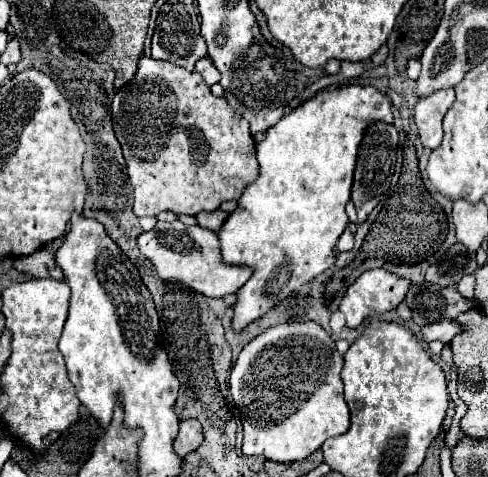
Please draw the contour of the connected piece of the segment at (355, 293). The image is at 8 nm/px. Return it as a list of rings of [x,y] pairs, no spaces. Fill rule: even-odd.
[[[368,270],[364,272],[344,294],[342,302],[340,302],[340,310],[346,316],[346,326],[348,328],[358,328],[366,318],[370,316],[378,316],[384,314],[388,310],[394,310],[400,302],[404,302],[406,292],[410,288],[410,282],[404,278],[398,278],[390,272],[384,270]]]

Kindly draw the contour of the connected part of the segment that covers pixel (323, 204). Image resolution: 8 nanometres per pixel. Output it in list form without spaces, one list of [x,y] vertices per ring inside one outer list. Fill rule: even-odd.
[[[342,86],[336,90],[318,92],[314,98],[308,98],[304,104],[294,108],[284,120],[274,124],[266,132],[266,138],[260,144],[256,144],[260,178],[244,190],[244,194],[238,200],[238,208],[232,214],[228,214],[226,222],[218,230],[222,262],[252,268],[252,276],[236,292],[236,300],[230,304],[230,308],[234,310],[234,332],[244,330],[248,324],[272,310],[280,300],[288,298],[292,292],[298,292],[304,284],[312,282],[318,274],[336,264],[334,248],[340,234],[348,226],[346,202],[350,200],[356,152],[364,136],[364,128],[376,120],[392,122],[390,100],[372,86]]]

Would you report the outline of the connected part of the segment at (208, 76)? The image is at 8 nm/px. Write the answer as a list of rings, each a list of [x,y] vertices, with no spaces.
[[[202,58],[202,60],[198,60],[196,66],[194,66],[194,70],[202,74],[202,78],[206,80],[208,86],[212,86],[212,84],[216,84],[216,82],[220,80],[220,72],[216,70],[216,66],[212,64],[210,58]]]

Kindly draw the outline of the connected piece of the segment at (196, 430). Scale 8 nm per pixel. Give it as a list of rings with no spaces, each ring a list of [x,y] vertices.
[[[184,420],[180,422],[180,432],[174,440],[174,452],[180,458],[186,458],[190,452],[194,452],[202,444],[202,426],[198,420]]]

